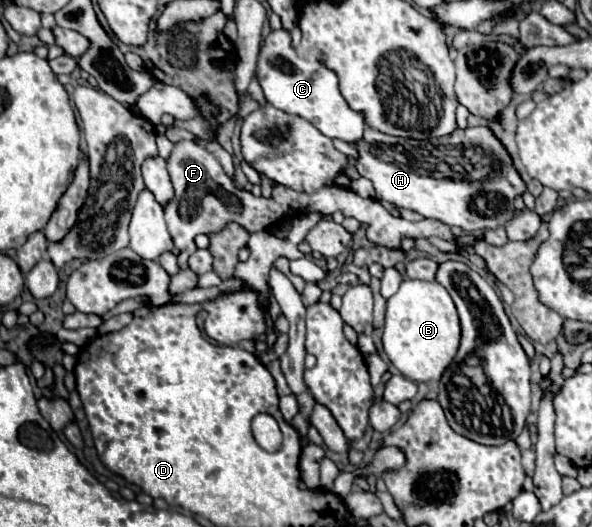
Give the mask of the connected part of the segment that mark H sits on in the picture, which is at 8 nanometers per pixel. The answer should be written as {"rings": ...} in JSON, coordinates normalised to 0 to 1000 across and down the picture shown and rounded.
{"rings":[[[620,241],[600,283],[606,290],[600,321],[630,347],[637,381],[694,397],[752,427],[772,427],[789,442],[850,431],[870,404],[870,370],[887,355],[853,279],[823,241],[772,245],[765,256],[721,268],[660,260]]]}

